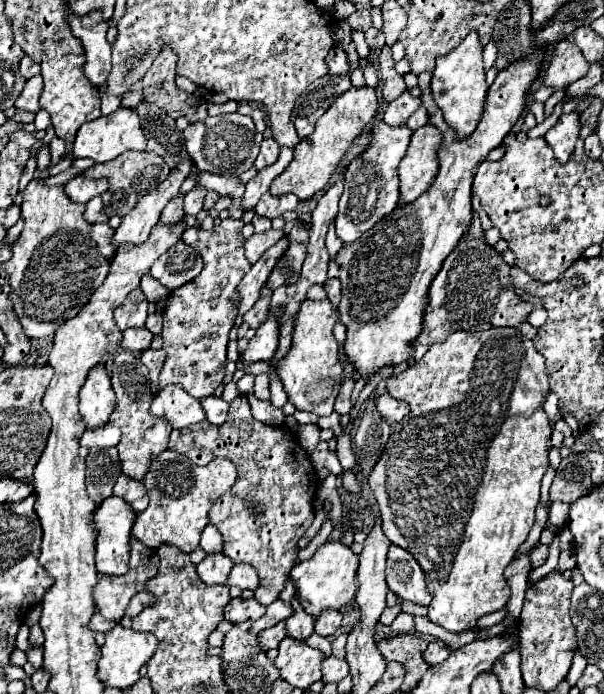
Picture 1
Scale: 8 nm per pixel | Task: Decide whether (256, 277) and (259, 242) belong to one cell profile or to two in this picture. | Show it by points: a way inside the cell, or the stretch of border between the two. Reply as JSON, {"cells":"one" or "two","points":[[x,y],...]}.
{"cells":"two","points":[[251,264],[256,263],[270,247],[273,247],[286,236]]}

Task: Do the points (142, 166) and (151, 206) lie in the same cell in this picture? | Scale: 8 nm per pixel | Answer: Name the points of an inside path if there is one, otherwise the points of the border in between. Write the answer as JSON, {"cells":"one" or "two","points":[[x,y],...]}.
{"cells":"two","points":[[122,217],[128,215],[144,195],[154,192],[155,188],[158,188],[158,185],[163,183],[163,180],[171,173],[171,170]]}

